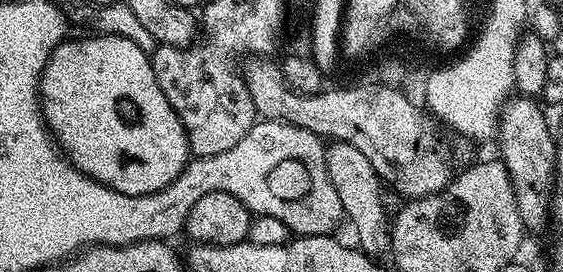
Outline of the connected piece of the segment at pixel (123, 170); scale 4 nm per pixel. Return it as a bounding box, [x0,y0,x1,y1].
[40,35,191,196]

